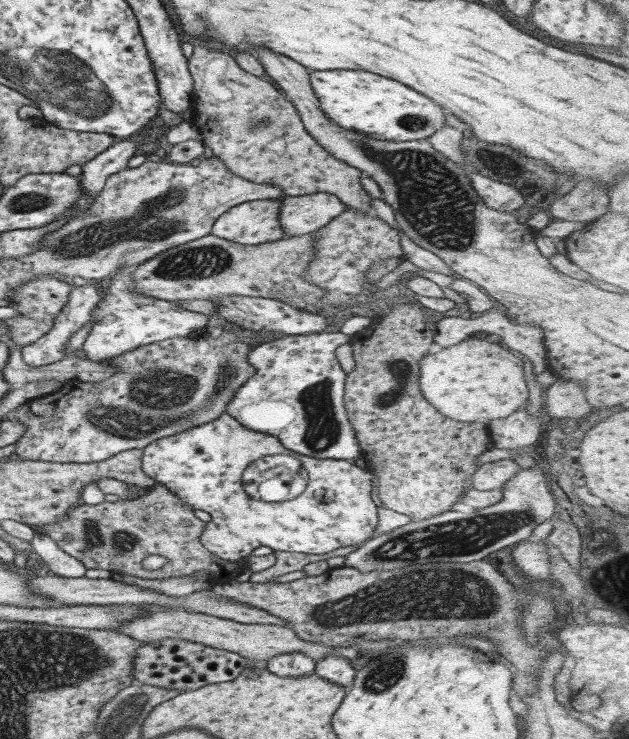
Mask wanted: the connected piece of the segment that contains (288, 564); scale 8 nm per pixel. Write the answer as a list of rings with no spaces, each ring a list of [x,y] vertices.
[[[359,543],[354,546],[346,546],[341,548],[335,548],[331,552],[325,554],[309,554],[304,552],[278,552],[273,551],[275,556],[274,564],[263,570],[263,572],[252,573],[249,576],[248,582],[251,583],[270,583],[274,578],[282,576],[284,574],[302,571],[305,564],[309,562],[317,562],[317,560],[327,560],[333,556],[346,556],[351,551],[355,551],[363,543]]]

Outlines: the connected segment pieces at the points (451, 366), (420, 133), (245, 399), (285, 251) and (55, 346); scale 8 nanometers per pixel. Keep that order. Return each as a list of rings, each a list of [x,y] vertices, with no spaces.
[[[467,337],[455,346],[441,347],[439,352],[425,354],[419,360],[419,374],[417,379],[421,396],[435,410],[439,410],[443,416],[449,416],[457,422],[488,422],[496,418],[509,416],[517,408],[525,405],[528,398],[528,388],[523,380],[523,366],[519,355],[510,350],[504,350],[501,346],[487,342],[484,338]]]
[[[321,70],[308,74],[308,79],[313,95],[319,101],[319,108],[333,124],[345,130],[361,132],[375,140],[405,142],[427,139],[441,125],[445,125],[443,114],[447,114],[447,111],[433,103],[431,99],[390,78],[375,76],[363,70],[327,70],[327,72]]]
[[[335,329],[327,333],[279,336],[272,342],[260,343],[251,348],[246,354],[246,361],[253,373],[235,389],[224,411],[249,430],[277,437],[287,453],[352,462],[361,455],[361,451],[343,406],[346,374],[339,367],[333,353],[337,346],[349,344],[350,340],[351,337]]]
[[[314,231],[275,242],[240,245],[211,234],[174,246],[132,268],[134,292],[159,301],[219,300],[223,295],[274,299],[296,309],[313,305],[324,290],[302,276],[314,258]]]
[[[87,280],[83,286],[70,287],[68,292],[67,304],[56,314],[53,320],[52,327],[41,337],[39,340],[28,344],[20,349],[20,357],[27,366],[40,367],[46,364],[51,364],[60,361],[66,356],[64,348],[68,338],[76,331],[82,328],[82,326],[91,318],[93,311],[97,304],[99,304],[99,294],[97,289],[91,283],[91,280]]]

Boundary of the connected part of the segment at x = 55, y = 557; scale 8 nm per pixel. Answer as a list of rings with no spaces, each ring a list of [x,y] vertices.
[[[34,533],[30,546],[39,560],[47,565],[48,573],[52,572],[61,578],[84,577],[86,569],[83,564],[61,551],[48,536]]]

